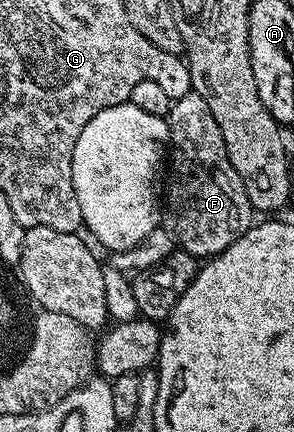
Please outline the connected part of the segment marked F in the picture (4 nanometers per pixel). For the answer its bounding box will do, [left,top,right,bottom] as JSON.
[163,91,255,259]

